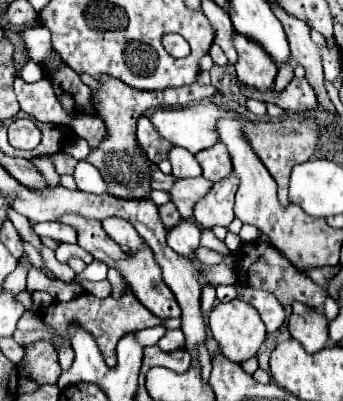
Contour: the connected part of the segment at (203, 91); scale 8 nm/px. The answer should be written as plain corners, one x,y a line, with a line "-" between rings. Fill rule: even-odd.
102,74
98,82
100,82
100,88
92,90
92,102
98,110
98,116
106,122
108,136
96,150
92,150
86,162
90,162
100,170
100,174
108,182
108,194
114,194
118,198
146,198
152,188
150,188
150,174
138,154
138,142
134,138
134,126
138,116
142,116
146,110
152,110
152,108
172,108
172,106
188,106
192,102
200,102
202,98
212,96
216,88
212,84
210,86
190,84
182,88
146,92
146,90
134,90
126,86
122,80
106,74

